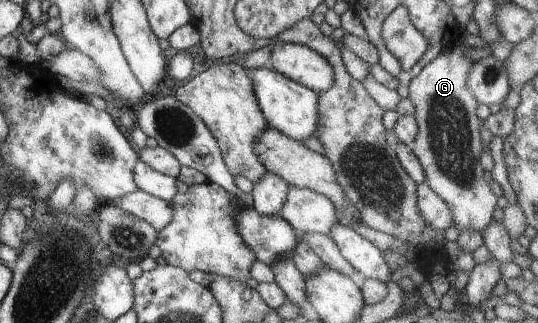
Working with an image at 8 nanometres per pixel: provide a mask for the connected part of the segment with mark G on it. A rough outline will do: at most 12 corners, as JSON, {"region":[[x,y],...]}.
{"region":[[462,38],[409,85],[411,144],[453,227],[483,230],[474,62]]}

